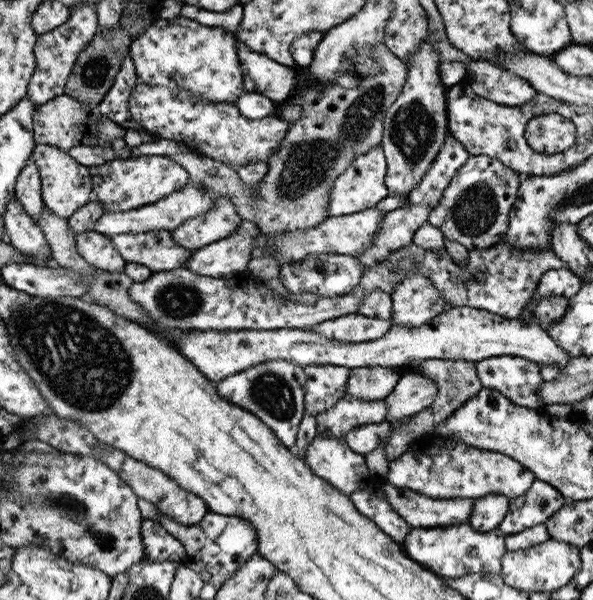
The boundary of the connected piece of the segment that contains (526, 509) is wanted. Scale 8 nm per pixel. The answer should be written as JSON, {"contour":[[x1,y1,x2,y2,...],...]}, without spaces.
{"contour":[[536,480,521,497,510,500,509,509,498,525,506,536,535,527,562,508,563,495,543,481]]}

